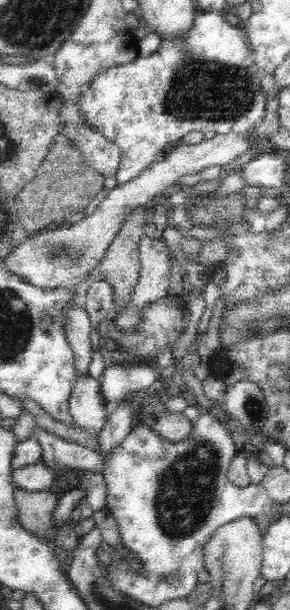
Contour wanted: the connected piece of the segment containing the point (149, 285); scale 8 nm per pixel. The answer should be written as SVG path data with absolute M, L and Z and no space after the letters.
M147 234L139 240L139 260L141 260L141 278L137 288L131 294L131 300L125 310L113 320L115 326L123 332L135 332L139 326L139 314L145 306L161 300L169 292L171 284L171 254L163 238L149 238Z

